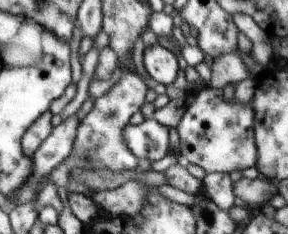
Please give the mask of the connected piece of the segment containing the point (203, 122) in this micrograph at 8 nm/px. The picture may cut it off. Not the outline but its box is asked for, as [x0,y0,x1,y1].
[177,87,259,174]

